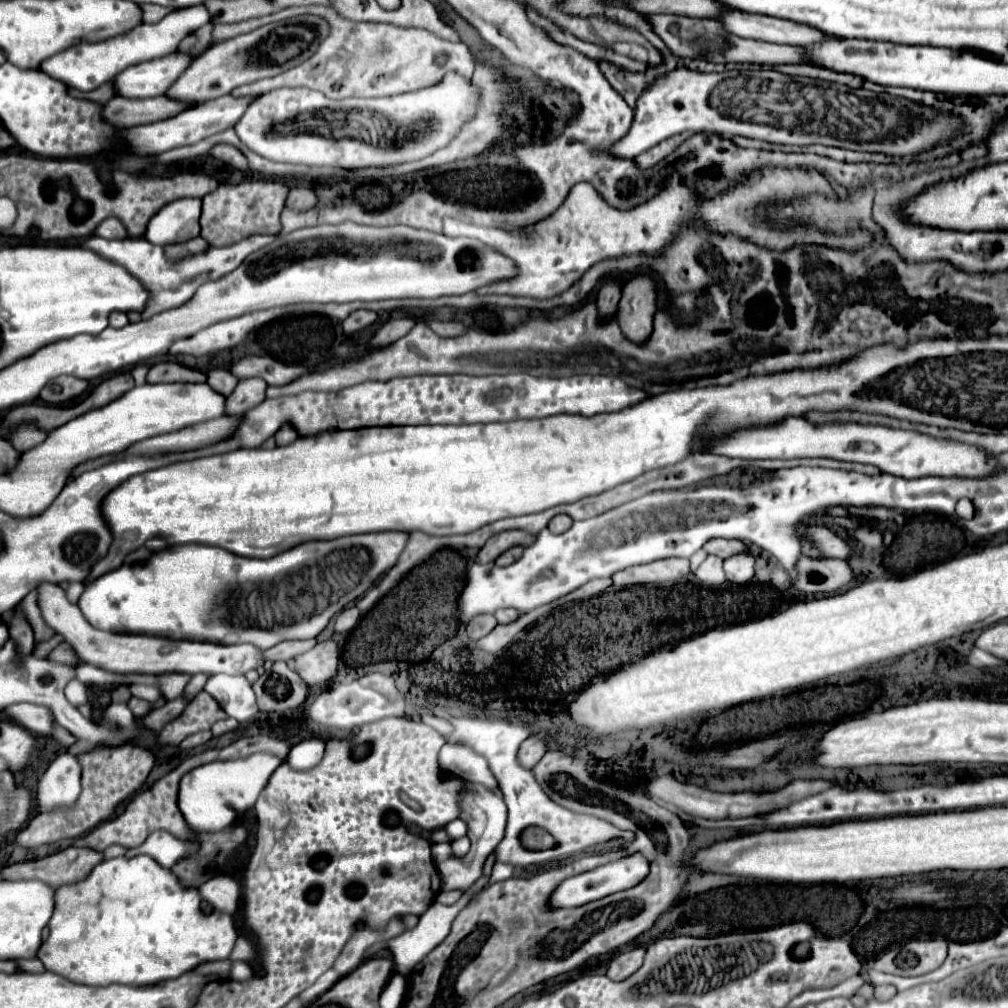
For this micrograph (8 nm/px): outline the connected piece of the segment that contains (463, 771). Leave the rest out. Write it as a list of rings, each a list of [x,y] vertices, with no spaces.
[[[445,743],[439,751],[439,765],[461,779],[483,783],[485,787],[497,787],[495,777],[491,775],[487,761],[481,755],[475,755],[473,751],[467,751],[467,747],[457,747]]]

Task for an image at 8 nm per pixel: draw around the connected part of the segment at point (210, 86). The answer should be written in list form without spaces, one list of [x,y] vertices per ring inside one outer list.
[[[297,15],[277,23],[269,23],[251,33],[213,43],[199,57],[195,57],[191,67],[173,83],[167,95],[189,103],[205,103],[209,99],[227,95],[239,85],[253,83],[263,77],[279,75],[303,63],[319,49],[319,45],[327,35],[329,35],[327,19],[319,15]]]

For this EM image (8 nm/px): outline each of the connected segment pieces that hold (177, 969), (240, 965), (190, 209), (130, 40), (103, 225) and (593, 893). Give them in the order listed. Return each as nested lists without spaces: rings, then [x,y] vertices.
[[[117,857],[101,861],[87,879],[75,885],[63,885],[55,891],[55,911],[49,921],[49,937],[43,941],[37,957],[47,971],[53,971],[73,983],[83,985],[151,985],[163,979],[175,979],[203,961],[229,959],[237,939],[233,917],[227,913],[205,915],[199,909],[197,889],[183,889],[173,871],[159,867],[151,857]]]
[[[233,961],[229,975],[231,975],[231,979],[249,979],[251,977],[251,971],[253,971],[253,967],[249,963]]]
[[[177,199],[149,221],[145,239],[159,247],[185,243],[199,235],[199,213],[201,199]]]
[[[205,5],[175,9],[169,15],[165,15],[159,23],[153,23],[153,25],[141,23],[133,31],[117,35],[115,39],[107,39],[107,41],[99,41],[99,43],[79,43],[75,47],[69,47],[67,51],[53,55],[51,59],[45,59],[41,69],[47,71],[47,75],[55,75],[55,79],[63,79],[63,83],[67,83],[73,89],[93,91],[99,85],[103,85],[105,81],[115,79],[121,71],[125,71],[131,65],[137,65],[137,63],[143,63],[143,61],[149,61],[155,57],[163,57],[167,53],[175,51],[187,33],[197,31],[199,27],[203,27],[209,21],[211,21],[211,17],[209,17],[209,11],[205,9]]]
[[[111,217],[111,219],[105,219],[97,225],[97,229],[93,231],[93,235],[99,235],[103,239],[117,239],[117,237],[125,237],[125,227],[121,225],[119,219]]]
[[[635,853],[635,855],[629,855],[625,859],[619,859],[619,861],[613,861],[609,865],[603,865],[603,867],[597,867],[593,871],[587,871],[587,873],[581,873],[581,875],[575,875],[575,877],[569,877],[565,879],[557,891],[553,891],[551,895],[551,905],[553,907],[579,907],[583,903],[589,903],[589,901],[595,901],[595,899],[601,899],[603,895],[611,895],[611,893],[617,893],[617,891],[623,891],[627,887],[633,887],[635,883],[639,883],[649,871],[649,863],[647,859],[641,855],[641,853]]]

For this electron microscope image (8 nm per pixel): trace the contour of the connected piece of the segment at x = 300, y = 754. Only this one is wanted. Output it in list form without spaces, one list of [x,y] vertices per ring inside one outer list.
[[[307,739],[297,743],[289,751],[285,763],[295,771],[309,771],[321,761],[323,753],[325,753],[325,743],[321,739]]]

